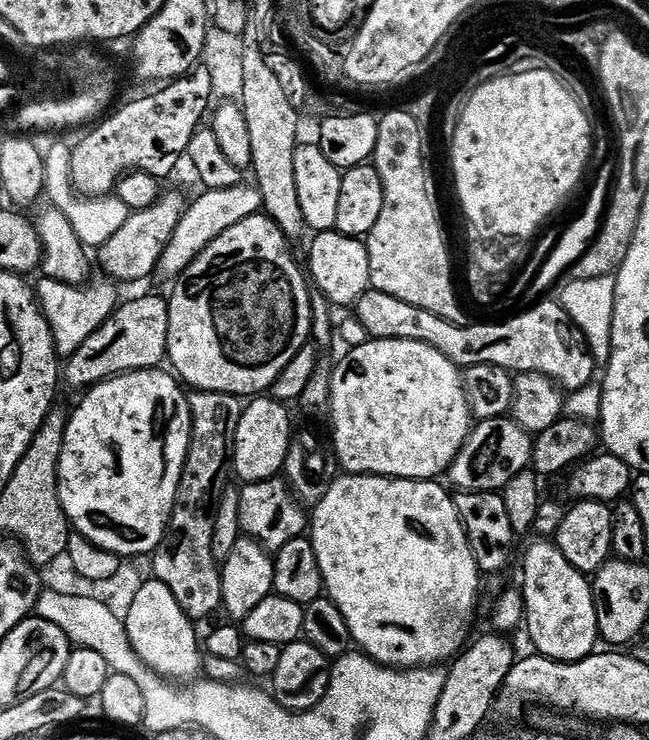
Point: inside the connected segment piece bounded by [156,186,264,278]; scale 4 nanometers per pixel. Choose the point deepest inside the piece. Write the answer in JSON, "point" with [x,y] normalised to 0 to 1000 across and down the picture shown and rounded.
{"point":[328,288]}

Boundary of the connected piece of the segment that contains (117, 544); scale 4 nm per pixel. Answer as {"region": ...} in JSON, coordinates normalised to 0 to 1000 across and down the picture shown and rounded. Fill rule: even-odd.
{"region":[[[259,500],[194,503],[190,508],[156,514],[153,519],[137,523],[131,530],[136,531],[131,532],[129,542],[119,549],[117,558],[112,555],[105,566],[99,612],[92,620],[92,677],[99,684],[99,692],[106,700],[109,712],[122,723],[133,726],[139,734],[149,735],[157,743],[177,746],[186,754],[222,750],[227,753],[230,749],[239,747],[240,739],[253,731],[259,704],[263,703],[265,693],[274,685],[277,647],[284,639],[290,609],[296,601],[296,555],[290,547],[291,531],[280,523],[279,515]]]}

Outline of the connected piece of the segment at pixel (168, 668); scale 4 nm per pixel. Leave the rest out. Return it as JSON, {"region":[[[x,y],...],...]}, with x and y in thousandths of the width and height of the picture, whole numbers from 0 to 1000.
{"region":[[[230,781],[211,797],[190,841],[206,878],[240,908],[259,916],[284,919],[300,915],[310,907],[311,865],[302,861],[304,845],[284,828],[280,819],[274,819],[274,808],[262,803],[262,792],[248,784]]]}

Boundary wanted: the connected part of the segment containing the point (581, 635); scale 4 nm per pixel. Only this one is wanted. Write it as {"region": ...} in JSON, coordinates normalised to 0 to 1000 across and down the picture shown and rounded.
{"region":[[[826,732],[807,754],[807,831],[814,859],[827,882],[846,892],[880,895],[920,880],[924,853],[912,791],[851,732]]]}

